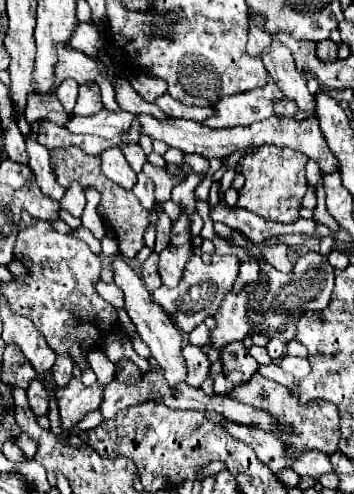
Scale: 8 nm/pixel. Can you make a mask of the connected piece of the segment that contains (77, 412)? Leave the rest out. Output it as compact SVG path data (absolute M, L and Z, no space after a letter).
M74 377L66 387L54 387L52 393L60 413L62 437L68 437L70 429L74 429L86 413L98 409L98 401L102 401L102 389L98 383L94 383L92 387L84 387L82 381Z

